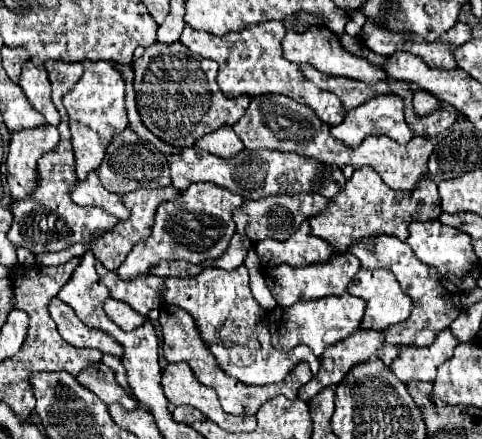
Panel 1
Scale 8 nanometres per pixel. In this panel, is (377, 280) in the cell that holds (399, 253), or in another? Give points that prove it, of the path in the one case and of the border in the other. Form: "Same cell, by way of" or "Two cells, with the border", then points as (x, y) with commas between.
Two cells, with the border (361, 268), (367, 270), (389, 269), (394, 273), (400, 287), (406, 292), (408, 297), (411, 297), (412, 301)

